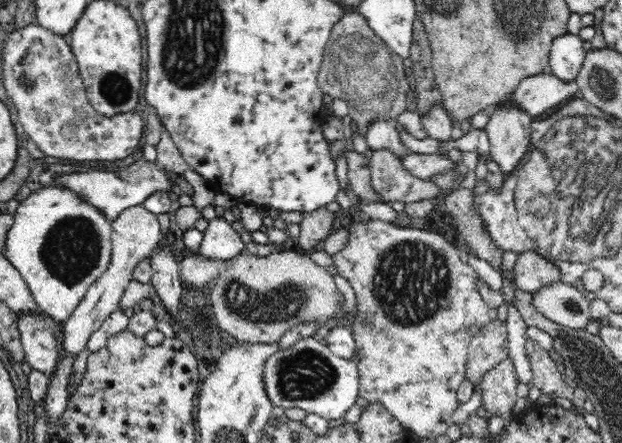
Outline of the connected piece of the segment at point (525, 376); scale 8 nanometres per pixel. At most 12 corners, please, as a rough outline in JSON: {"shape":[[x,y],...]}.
{"shape":[[509,305],[509,359],[521,383],[533,371],[525,351],[529,325],[519,307]]}

